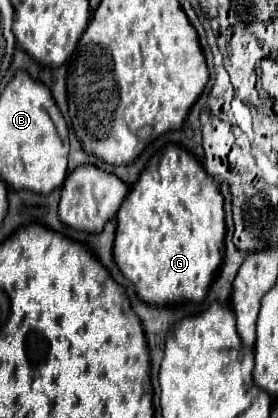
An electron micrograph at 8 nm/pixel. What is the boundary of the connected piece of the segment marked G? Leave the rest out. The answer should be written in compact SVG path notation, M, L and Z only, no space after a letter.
M175 145L173 153L165 149L147 163L139 181L119 207L113 259L121 273L135 285L139 299L149 305L167 305L183 299L203 301L223 261L223 239L225 213L219 183L205 173L201 163L187 149Z

